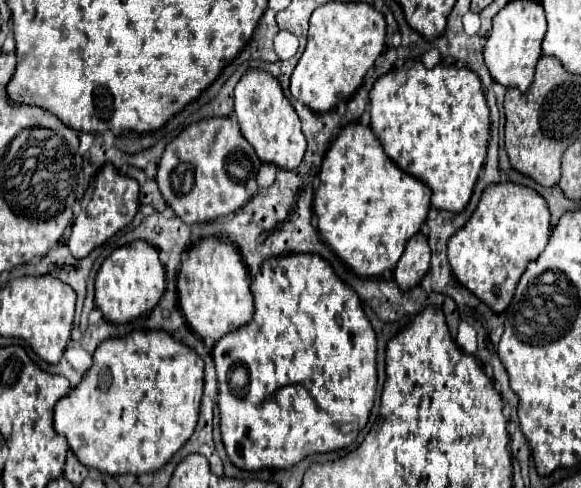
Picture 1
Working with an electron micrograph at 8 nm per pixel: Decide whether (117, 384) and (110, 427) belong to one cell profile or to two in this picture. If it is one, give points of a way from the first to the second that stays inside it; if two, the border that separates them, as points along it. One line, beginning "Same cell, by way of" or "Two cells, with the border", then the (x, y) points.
Same cell, by way of (113, 406)

